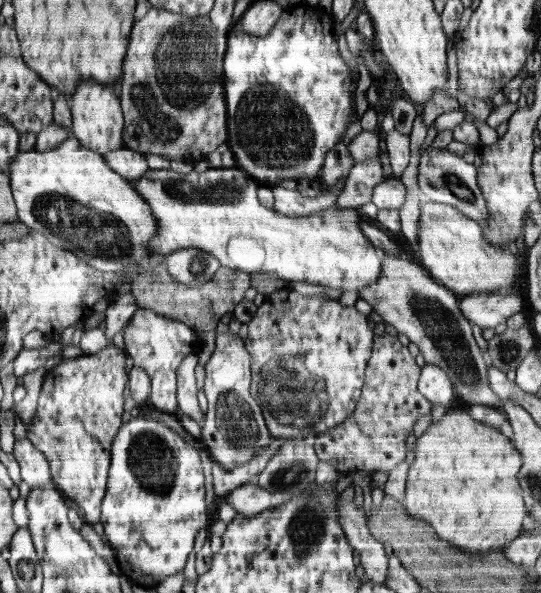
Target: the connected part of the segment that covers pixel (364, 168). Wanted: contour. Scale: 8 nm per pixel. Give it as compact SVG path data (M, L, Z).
M380 161L354 162L344 186L342 194L335 201L337 211L359 209L372 201L372 191L376 185L388 180L388 178L400 178L396 175L386 176Z

